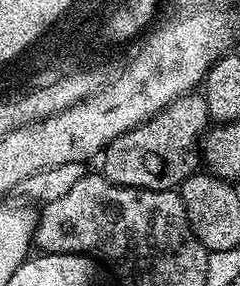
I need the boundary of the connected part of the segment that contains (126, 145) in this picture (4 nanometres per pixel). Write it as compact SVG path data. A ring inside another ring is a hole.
M205 94L182 95L159 115L153 115L148 121L107 143L100 155L100 173L108 181L125 187L153 191L181 188L182 182L199 170L200 148L211 123Z

